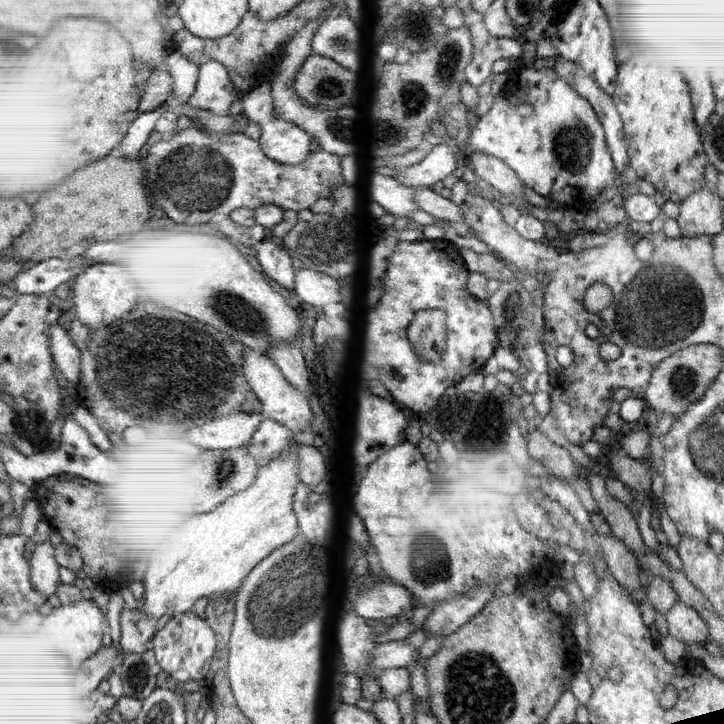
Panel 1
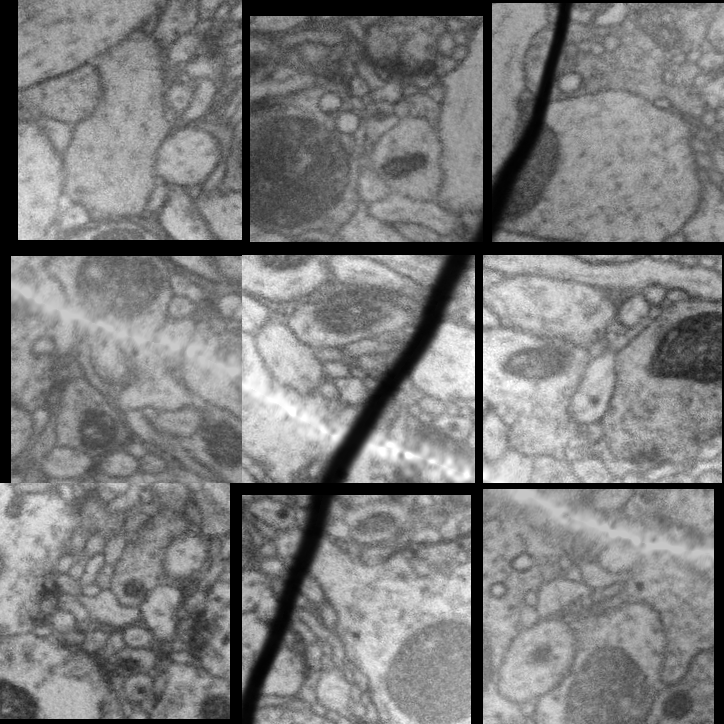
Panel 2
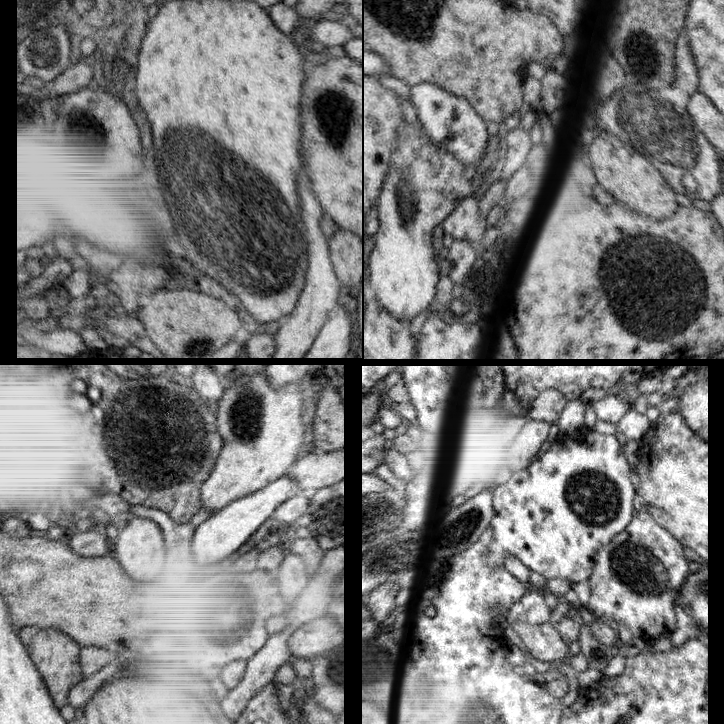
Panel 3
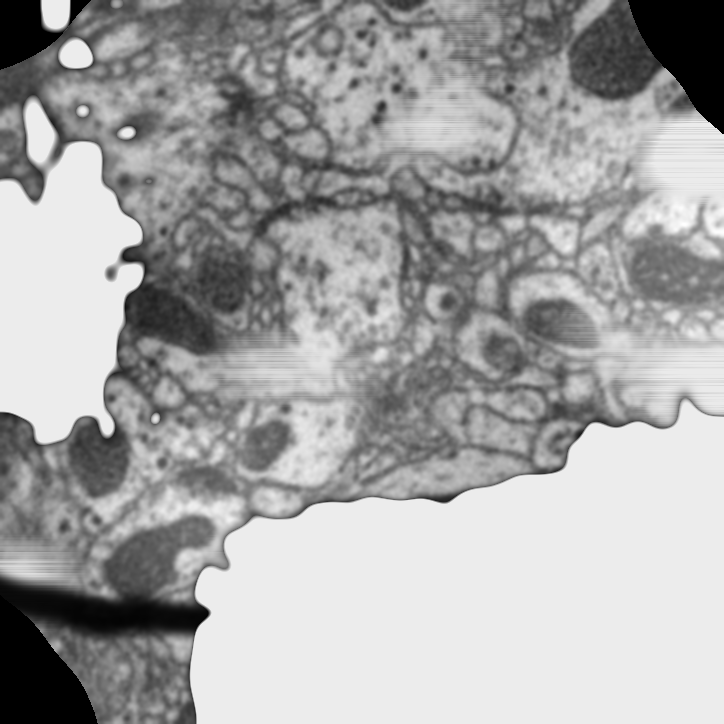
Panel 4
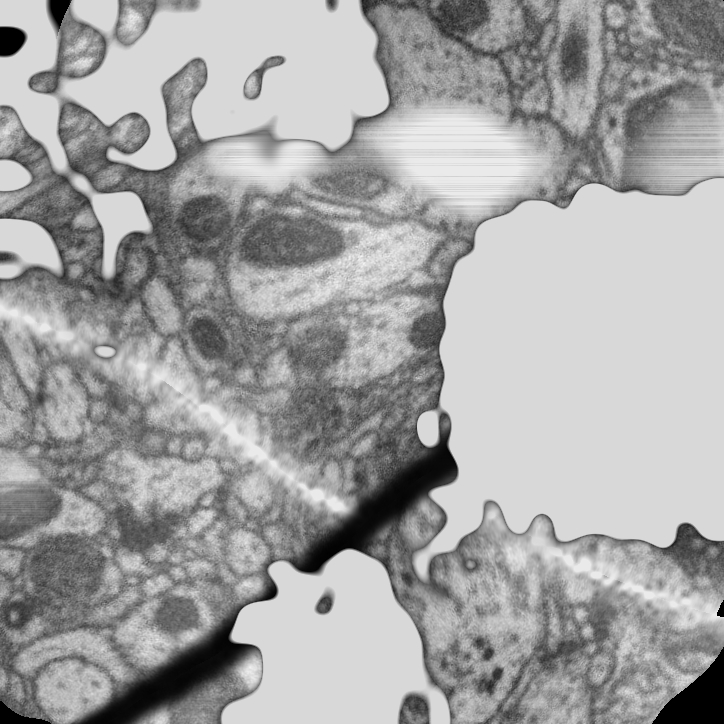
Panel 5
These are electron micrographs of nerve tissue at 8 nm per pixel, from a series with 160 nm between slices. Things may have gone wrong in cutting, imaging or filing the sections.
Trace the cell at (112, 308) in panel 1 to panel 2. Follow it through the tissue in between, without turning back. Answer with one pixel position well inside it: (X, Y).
(188, 157)

